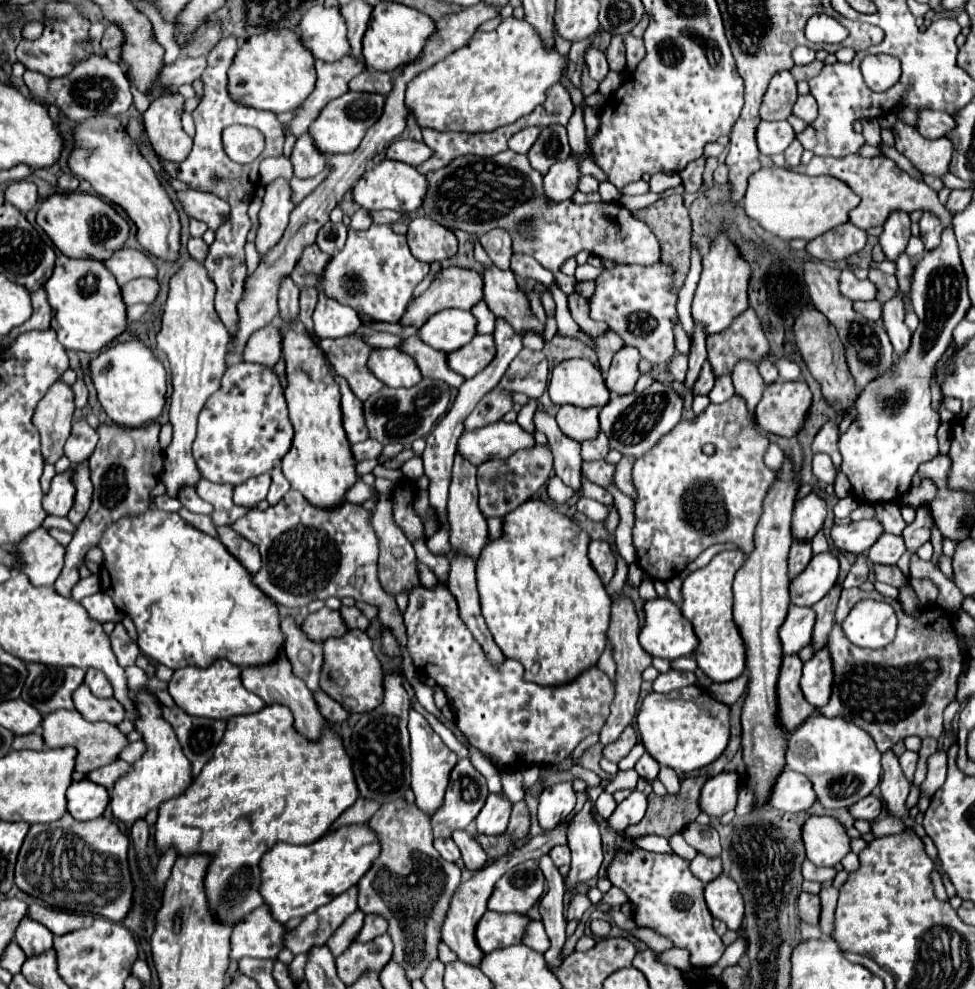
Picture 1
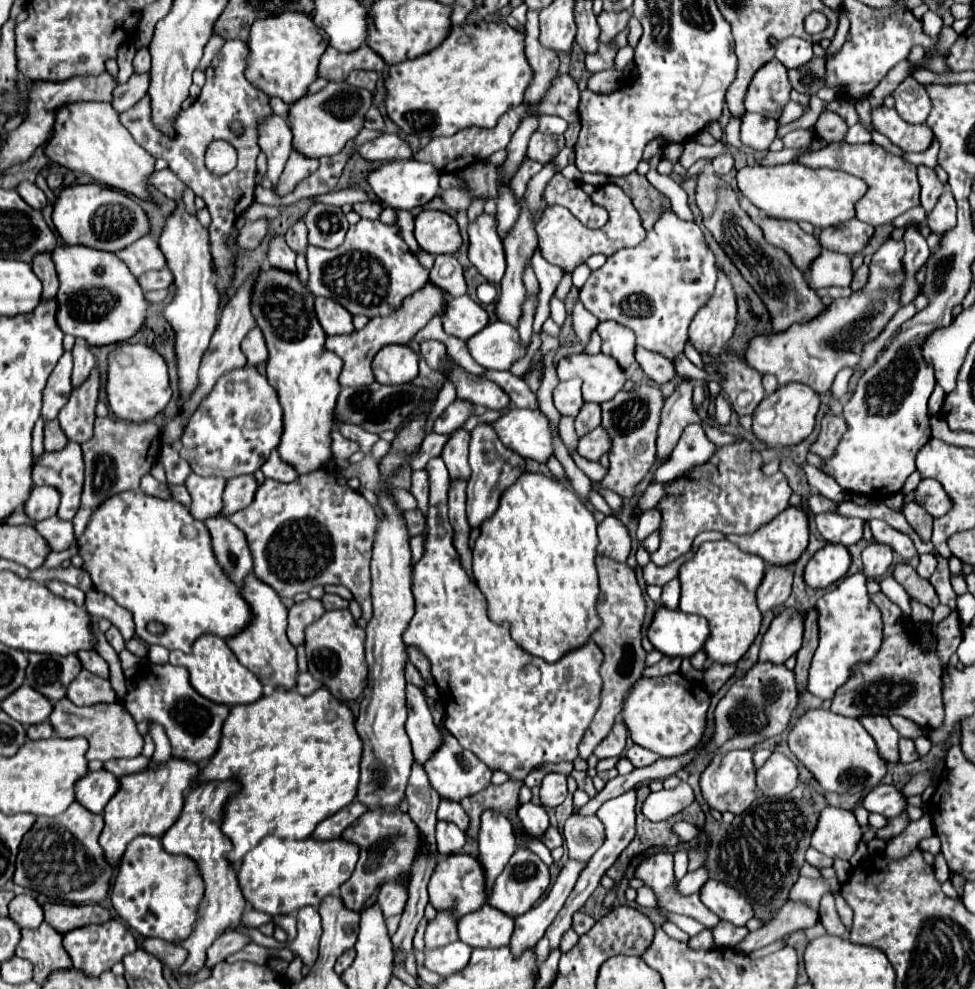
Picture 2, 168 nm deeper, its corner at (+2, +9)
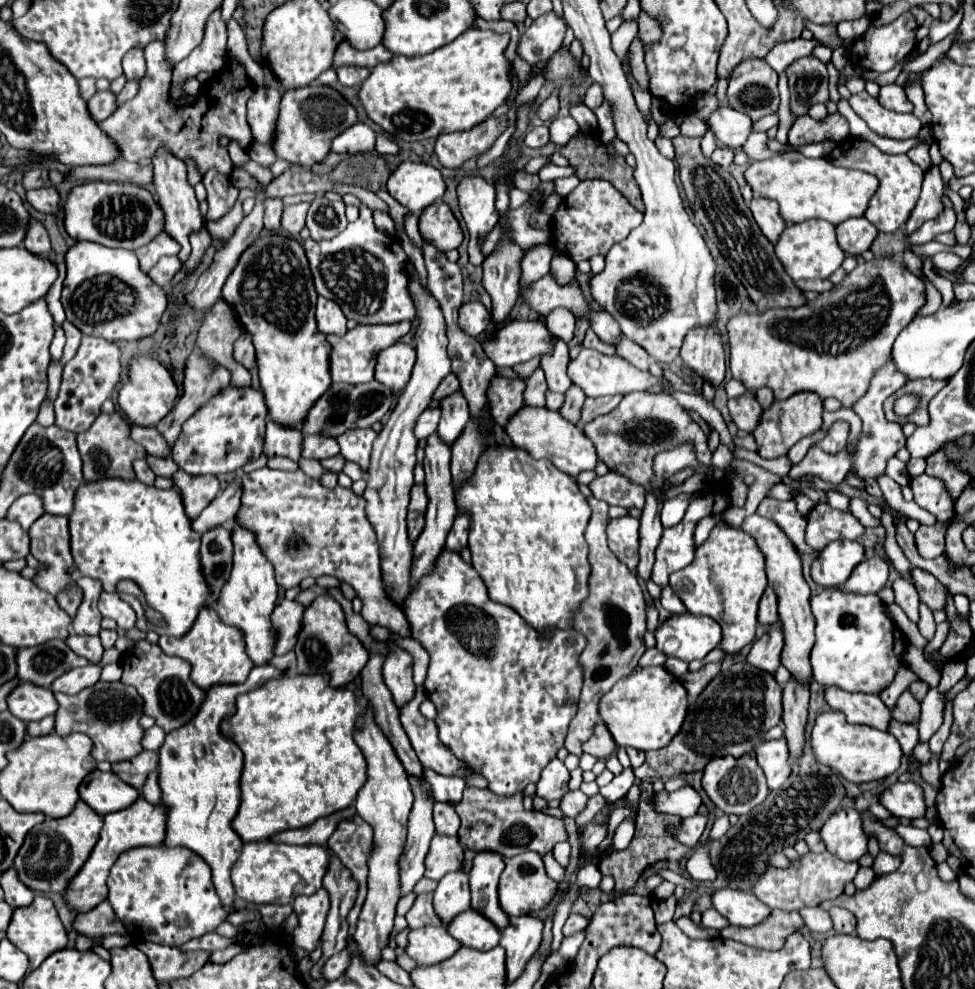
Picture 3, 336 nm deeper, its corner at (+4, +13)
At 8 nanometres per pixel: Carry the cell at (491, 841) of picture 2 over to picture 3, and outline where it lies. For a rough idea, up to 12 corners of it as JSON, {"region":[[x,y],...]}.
{"region":[[480,852],[470,870],[472,908],[500,930],[508,916],[498,904],[504,858]]}

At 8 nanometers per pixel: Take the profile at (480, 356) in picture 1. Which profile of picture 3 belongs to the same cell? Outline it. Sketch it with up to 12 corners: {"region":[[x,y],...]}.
{"region":[[512,320],[480,344],[502,368],[552,352],[540,322]]}

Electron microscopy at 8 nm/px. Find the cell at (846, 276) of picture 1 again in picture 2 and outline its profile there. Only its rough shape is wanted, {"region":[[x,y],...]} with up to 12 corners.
{"region":[[826,248],[808,268],[810,288],[848,286],[850,258]]}

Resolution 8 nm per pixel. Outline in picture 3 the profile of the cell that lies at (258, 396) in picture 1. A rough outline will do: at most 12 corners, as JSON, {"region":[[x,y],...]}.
{"region":[[226,386],[172,446],[188,474],[228,474],[264,448],[262,390]]}

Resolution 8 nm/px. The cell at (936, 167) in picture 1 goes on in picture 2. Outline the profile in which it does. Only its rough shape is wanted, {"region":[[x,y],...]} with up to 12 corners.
{"region":[[870,110],[872,126],[904,152],[924,152],[934,138],[896,110]]}

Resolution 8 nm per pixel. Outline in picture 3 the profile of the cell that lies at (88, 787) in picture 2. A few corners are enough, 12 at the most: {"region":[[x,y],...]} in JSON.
{"region":[[90,772],[78,792],[100,816],[140,796],[114,772]]}

